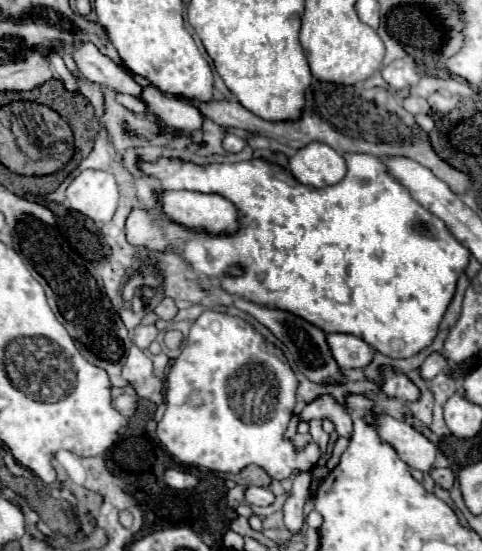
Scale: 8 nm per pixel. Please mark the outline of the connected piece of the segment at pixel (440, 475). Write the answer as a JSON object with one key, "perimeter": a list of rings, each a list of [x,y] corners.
{"perimeter":[[[448,467],[446,469],[432,469],[430,475],[444,489],[452,489],[452,485],[454,485],[454,473],[452,473],[452,469],[448,469]]]}

